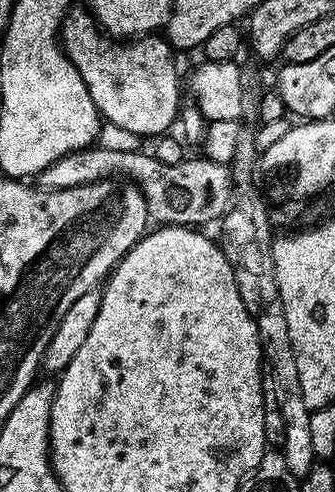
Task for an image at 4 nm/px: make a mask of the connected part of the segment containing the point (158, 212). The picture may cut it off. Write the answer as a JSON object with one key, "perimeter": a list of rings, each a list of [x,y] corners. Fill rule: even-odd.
{"perimeter":[[[96,144],[90,146],[88,150],[71,152],[59,160],[55,160],[55,164],[51,164],[39,175],[39,182],[44,189],[62,190],[63,188],[79,188],[83,184],[120,178],[135,183],[141,189],[150,219],[163,226],[205,228],[208,222],[214,221],[213,223],[216,223],[224,218],[225,211],[228,210],[229,204],[233,200],[233,175],[228,165],[215,163],[204,156],[198,156],[198,158],[185,156],[179,163],[163,163],[144,149],[131,152],[110,152],[108,148]]]}

